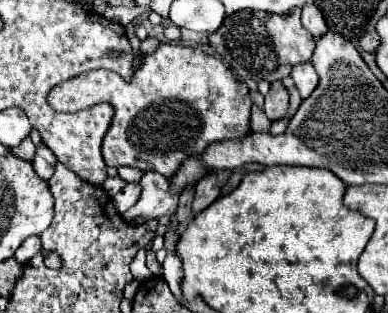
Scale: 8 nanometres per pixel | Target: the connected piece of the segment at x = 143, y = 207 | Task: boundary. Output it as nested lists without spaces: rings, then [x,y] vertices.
[[[146,172],[140,180],[142,194],[140,200],[124,214],[128,220],[130,216],[144,216],[144,218],[160,218],[160,216],[176,216],[180,192],[172,192],[170,182],[160,176],[158,172]]]

